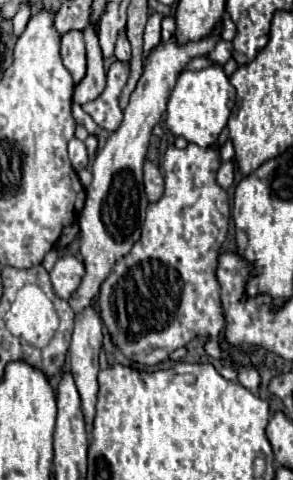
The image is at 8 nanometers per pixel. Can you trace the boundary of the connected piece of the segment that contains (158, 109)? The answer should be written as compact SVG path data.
M222 22L216 24L210 36L198 42L178 44L176 36L172 36L166 42L158 42L158 46L154 46L150 54L146 56L142 76L124 110L124 120L120 128L110 134L108 142L98 152L92 164L94 180L86 190L86 206L82 214L78 216L78 224L82 230L80 252L84 258L86 276L82 278L82 284L68 300L74 312L80 312L82 308L86 308L86 304L92 304L96 300L100 284L110 274L114 260L120 260L126 252L130 252L132 244L138 240L140 230L142 230L142 220L148 208L148 198L146 198L144 182L142 182L142 164L146 160L146 150L148 150L148 142L152 136L152 128L162 120L170 92L174 90L176 78L180 76L180 72L186 68L186 64L192 58L208 56L214 50L216 42L222 38L220 32L222 32Z

